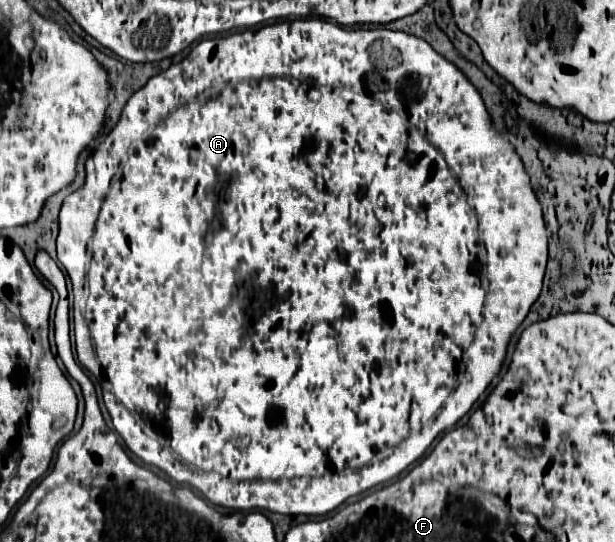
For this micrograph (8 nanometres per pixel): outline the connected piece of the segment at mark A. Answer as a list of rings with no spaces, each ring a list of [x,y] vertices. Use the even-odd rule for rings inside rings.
[[[311,18],[311,20],[285,20],[285,22],[275,22],[275,24],[267,24],[267,26],[261,26],[261,28],[253,28],[253,30],[243,30],[243,32],[233,32],[233,34],[227,34],[227,36],[219,36],[219,38],[211,38],[211,40],[201,40],[201,42],[199,42],[199,44],[197,44],[197,46],[195,46],[195,48],[193,48],[193,50],[191,50],[191,52],[189,52],[189,54],[187,54],[187,56],[185,56],[185,58],[183,58],[183,60],[181,60],[181,62],[177,62],[177,64],[173,64],[173,66],[171,66],[171,68],[167,68],[167,70],[165,70],[165,72],[161,72],[161,74],[157,74],[157,76],[153,76],[153,78],[151,78],[151,80],[149,80],[149,82],[147,82],[147,84],[145,84],[145,86],[143,86],[143,88],[141,88],[141,90],[137,90],[137,92],[135,92],[135,94],[133,94],[133,96],[131,96],[131,98],[129,98],[129,102],[127,102],[127,104],[125,104],[125,108],[123,108],[123,114],[121,114],[121,118],[119,118],[119,122],[117,122],[117,126],[115,126],[115,128],[113,128],[113,130],[111,130],[111,132],[109,132],[109,134],[107,134],[107,138],[105,138],[105,140],[103,140],[103,142],[101,142],[101,144],[99,144],[99,146],[97,146],[97,148],[95,148],[95,150],[93,150],[93,154],[91,154],[91,156],[89,156],[89,158],[87,158],[87,162],[85,162],[85,168],[87,168],[87,180],[85,180],[85,184],[83,184],[83,186],[81,186],[81,188],[79,188],[79,190],[75,190],[75,192],[73,192],[73,194],[71,194],[71,196],[67,196],[67,198],[65,198],[65,202],[63,202],[63,206],[61,206],[61,214],[59,214],[59,236],[57,236],[57,258],[59,258],[59,262],[61,262],[61,264],[63,264],[63,268],[65,268],[65,270],[67,270],[67,274],[69,274],[69,278],[71,278],[71,282],[73,282],[73,294],[75,294],[75,348],[77,348],[77,358],[79,358],[79,362],[81,362],[81,364],[83,364],[83,366],[85,366],[85,368],[87,368],[87,370],[89,370],[89,372],[91,372],[91,374],[93,374],[93,376],[95,376],[95,378],[99,378],[99,380],[101,380],[101,384],[103,384],[103,400],[105,400],[105,406],[107,406],[107,410],[109,410],[109,414],[111,414],[111,420],[113,420],[113,426],[115,426],[115,430],[117,430],[117,432],[119,432],[119,436],[121,436],[121,438],[123,438],[123,440],[125,440],[125,444],[127,444],[127,448],[129,448],[129,450],[131,450],[131,452],[133,452],[133,454],[135,454],[135,456],[139,456],[139,458],[141,458],[141,460],[143,460],[143,462],[145,462],[145,464],[151,464],[151,466],[157,466],[157,468],[161,468],[161,470],[163,470],[163,472],[167,472],[167,474],[168,474],[168,477],[169,477],[169,478],[170,478],[170,477],[171,477],[171,479],[172,479],[172,480],[173,480],[173,481],[175,481],[175,482],[179,482],[179,484],[187,484],[187,486],[191,486],[191,488],[195,488],[195,491],[197,491],[197,492],[198,492],[198,493],[199,493],[199,494],[200,494],[200,495],[201,495],[201,496],[202,496],[202,497],[203,497],[203,498],[204,498],[204,499],[205,499],[205,500],[206,500],[206,501],[207,501],[207,502],[208,502],[208,503],[210,503],[210,504],[212,504],[212,505],[213,505],[213,506],[225,506],[225,508],[235,508],[235,510],[253,510],[253,508],[263,508],[263,510],[269,510],[269,512],[279,512],[279,514],[305,514],[305,516],[323,516],[323,514],[327,514],[327,512],[331,512],[331,510],[335,510],[335,508],[337,508],[337,506],[339,506],[339,504],[343,504],[343,502],[345,502],[345,500],[347,500],[347,498],[351,498],[351,496],[357,496],[357,494],[361,494],[361,492],[367,492],[367,490],[369,490],[369,488],[375,488],[375,486],[379,486],[379,484],[385,484],[385,482],[389,482],[389,480],[393,480],[393,478],[397,478],[397,476],[399,476],[399,474],[401,474],[401,472],[403,472],[403,470],[407,470],[407,468],[409,468],[409,466],[411,466],[411,464],[413,464],[413,462],[417,462],[417,460],[419,460],[419,458],[421,458],[421,456],[423,456],[423,454],[425,454],[425,450],[427,450],[427,448],[429,448],[429,446],[431,446],[431,442],[433,442],[433,440],[435,440],[435,438],[437,438],[437,436],[439,436],[439,434],[441,434],[441,432],[445,432],[445,430],[447,430],[447,428],[453,428],[453,426],[455,426],[455,422],[457,422],[457,420],[461,420],[461,418],[463,418],[463,416],[465,416],[465,414],[467,414],[467,412],[469,412],[469,410],[471,410],[471,406],[473,406],[473,404],[475,404],[475,402],[477,402],[477,400],[479,400],[479,396],[481,396],[481,394],[483,394],[483,392],[485,392],[485,390],[487,390],[487,386],[489,386],[489,384],[491,384],[491,382],[493,382],[493,378],[495,378],[495,376],[497,376],[497,374],[499,374],[499,372],[501,372],[501,366],[503,366],[503,362],[505,362],[505,354],[507,354],[507,346],[509,346],[509,340],[511,340],[511,336],[513,336],[513,334],[515,334],[515,330],[517,330],[517,328],[519,328],[519,326],[521,326],[521,322],[523,322],[523,320],[525,320],[525,316],[527,316],[527,314],[529,314],[529,310],[531,310],[531,306],[533,306],[533,302],[535,302],[535,300],[537,300],[537,298],[539,298],[539,294],[541,294],[541,288],[543,288],[543,276],[545,276],[545,266],[547,266],[547,258],[549,258],[549,256],[547,256],[547,242],[549,242],[549,232],[547,232],[547,226],[545,226],[545,218],[543,218],[543,208],[541,208],[541,204],[539,204],[539,200],[537,200],[537,196],[535,196],[535,192],[533,192],[533,186],[531,186],[531,180],[529,180],[529,174],[527,174],[527,170],[525,170],[525,166],[523,166],[523,162],[521,162],[521,158],[519,158],[519,156],[517,156],[517,152],[515,152],[515,148],[513,148],[513,146],[511,146],[511,142],[509,142],[509,138],[507,138],[507,134],[503,134],[503,132],[501,132],[501,130],[499,130],[499,128],[495,128],[495,124],[493,124],[493,120],[491,120],[491,116],[489,116],[489,112],[487,112],[487,108],[485,108],[485,104],[483,104],[483,98],[481,98],[481,94],[479,94],[479,92],[477,92],[477,88],[475,88],[475,86],[473,86],[473,84],[471,84],[471,82],[469,82],[469,80],[467,80],[467,76],[465,76],[465,74],[463,74],[463,72],[461,72],[461,70],[459,70],[459,68],[457,68],[457,66],[453,66],[453,64],[451,64],[451,62],[449,62],[449,60],[445,60],[445,58],[443,58],[443,56],[441,56],[441,54],[437,54],[437,52],[435,52],[435,50],[433,50],[433,48],[431,48],[431,46],[429,46],[429,44],[427,44],[427,42],[425,42],[425,40],[423,40],[423,38],[417,38],[417,36],[411,36],[411,34],[405,34],[405,32],[399,32],[399,30],[397,30],[397,32],[395,32],[395,30],[387,30],[387,28],[373,28],[373,30],[367,30],[367,28],[357,28],[357,30],[355,30],[355,28],[341,28],[341,26],[337,26],[337,24],[333,24],[333,22],[329,22],[329,20],[321,20],[321,18]],[[265,68],[277,68],[277,76],[269,76],[269,72],[265,72]]]

